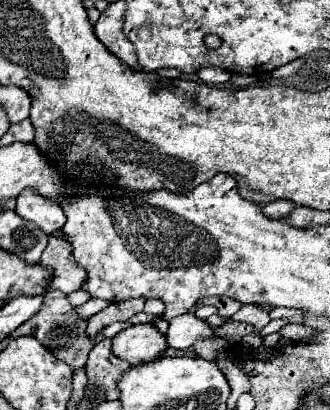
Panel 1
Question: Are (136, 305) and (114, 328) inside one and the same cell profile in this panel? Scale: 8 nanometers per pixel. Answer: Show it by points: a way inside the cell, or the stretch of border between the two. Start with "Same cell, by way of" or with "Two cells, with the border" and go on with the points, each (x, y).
Two cells, with the border (94, 340), (95, 335), (101, 329), (103, 329), (103, 327), (111, 325), (111, 323), (116, 323), (117, 321), (127, 322)

